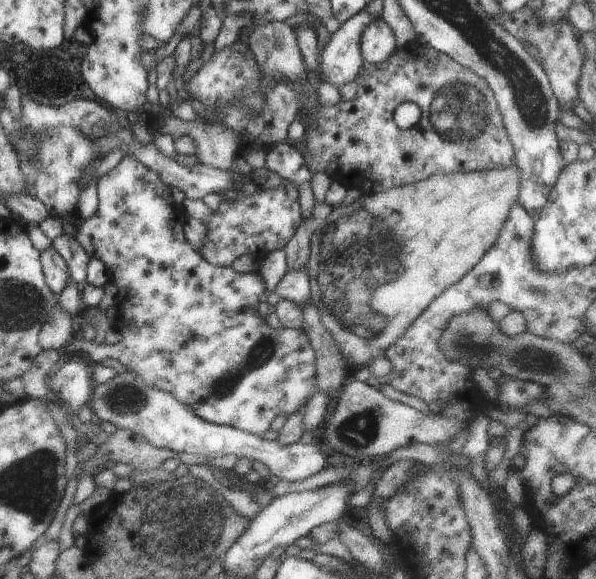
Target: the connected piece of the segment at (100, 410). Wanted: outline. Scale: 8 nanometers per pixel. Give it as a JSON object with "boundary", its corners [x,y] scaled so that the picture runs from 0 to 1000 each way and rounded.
{"boundary":[[[196,644],[186,656],[154,672],[149,701],[159,727],[180,727],[196,737],[235,750],[257,770],[287,775],[295,784],[337,784],[337,788],[414,789],[436,794],[450,805],[453,819],[482,832],[508,829],[535,815],[549,801],[550,781],[535,767],[473,765],[445,758],[404,741],[341,725],[324,705],[307,698],[292,680],[250,667],[230,644]]]}

